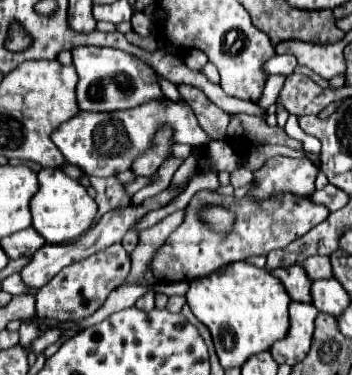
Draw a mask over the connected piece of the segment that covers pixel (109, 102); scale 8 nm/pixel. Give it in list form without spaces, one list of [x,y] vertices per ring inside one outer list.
[[[83,45],[77,49],[73,47],[71,55],[73,55],[73,67],[79,75],[77,103],[79,103],[81,111],[109,113],[109,111],[133,109],[141,103],[165,99],[161,85],[157,83],[155,71],[131,53],[125,53],[125,51],[113,49],[113,47]]]

